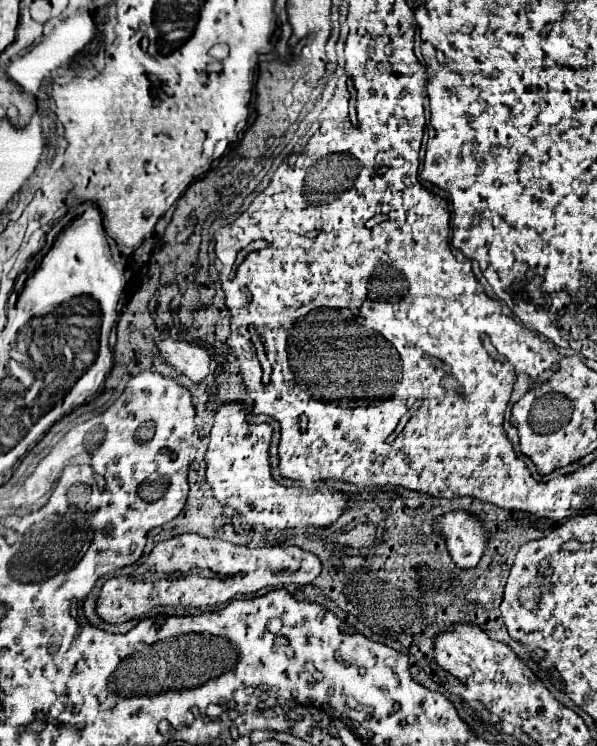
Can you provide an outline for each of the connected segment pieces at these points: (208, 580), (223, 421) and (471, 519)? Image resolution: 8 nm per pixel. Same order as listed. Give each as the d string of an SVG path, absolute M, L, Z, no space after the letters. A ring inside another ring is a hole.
M186 533L160 541L132 575L112 577L102 585L96 613L108 623L124 623L156 607L214 607L236 595L256 593L264 587L297 589L320 575L320 559L298 547L236 547L222 539Z
M230 403L230 405L222 405L216 413L216 419L214 419L214 427L212 427L212 433L210 433L210 445L208 445L208 451L206 451L206 483L212 487L214 491L214 497L224 503L224 505L230 505L232 509L236 509L250 525L262 525L266 529L294 529L294 527L330 527L334 521L338 521L340 515L346 513L346 505L350 505L354 501L354 495L348 495L348 493L342 493L342 491L334 491L330 493L330 489L304 489L304 487L282 487L274 477L272 477L272 467L270 467L270 439L272 439L272 427L268 423L260 423L260 425L250 425L246 419L246 409L243 403Z
M466 509L448 511L436 517L434 529L444 537L452 561L461 569L473 568L479 563L480 555L484 555L490 543L490 531L482 517Z

